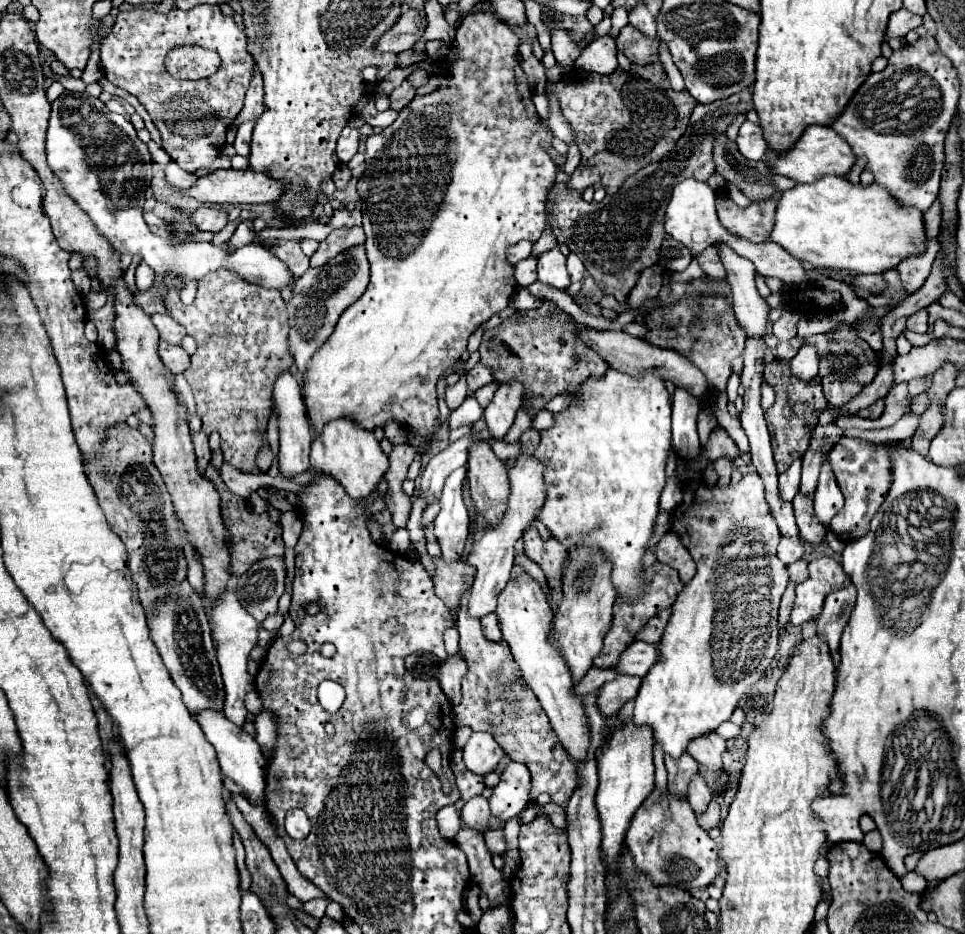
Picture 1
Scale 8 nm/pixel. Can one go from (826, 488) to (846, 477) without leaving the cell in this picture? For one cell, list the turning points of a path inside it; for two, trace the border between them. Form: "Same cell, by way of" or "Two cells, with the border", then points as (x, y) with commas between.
Two cells, with the border (827, 453), (837, 485), (844, 497), (843, 508), (831, 519), (829, 528)

